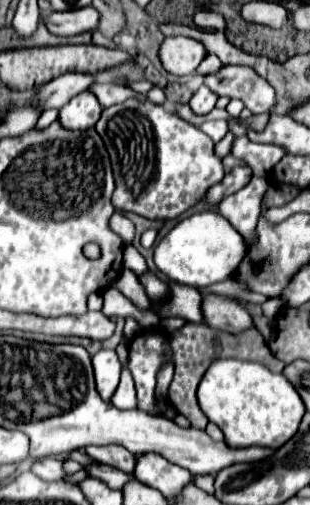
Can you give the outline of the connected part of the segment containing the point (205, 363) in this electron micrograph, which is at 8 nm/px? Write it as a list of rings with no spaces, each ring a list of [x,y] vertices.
[[[185,323],[181,329],[177,329],[171,335],[171,347],[173,347],[175,377],[169,385],[169,395],[167,397],[169,397],[171,405],[175,407],[175,411],[185,415],[189,419],[191,427],[197,427],[197,429],[205,429],[209,419],[201,411],[201,407],[197,403],[197,397],[195,397],[195,391],[197,391],[197,385],[199,385],[201,377],[205,375],[205,371],[209,369],[209,365],[213,361],[223,359],[223,357],[259,361],[259,363],[265,363],[265,367],[269,367],[271,371],[277,371],[277,373],[281,373],[283,367],[285,367],[285,363],[281,363],[277,357],[271,355],[265,337],[255,327],[251,327],[249,331],[241,331],[237,335],[229,335],[229,333],[207,327],[205,323]]]

